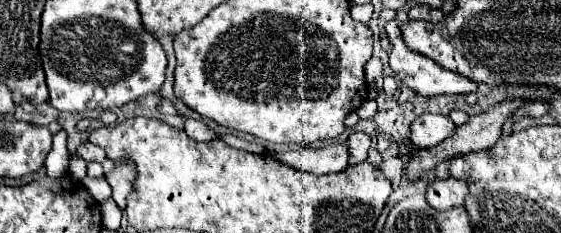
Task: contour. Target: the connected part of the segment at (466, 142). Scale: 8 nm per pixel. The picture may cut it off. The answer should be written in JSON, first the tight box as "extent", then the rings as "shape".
{"extent":[410,101,522,179],"shape":[[[506,101],[502,105],[496,105],[492,109],[488,109],[486,113],[480,113],[480,115],[474,115],[470,117],[470,121],[462,127],[456,129],[456,133],[448,139],[448,141],[442,141],[440,145],[436,145],[434,149],[418,149],[416,153],[410,153],[410,179],[416,179],[420,177],[420,173],[428,167],[434,167],[442,161],[450,161],[454,155],[464,155],[464,153],[470,153],[470,151],[482,151],[482,149],[490,149],[492,145],[496,145],[496,141],[500,139],[502,135],[502,125],[508,121],[508,117],[518,109],[522,107],[520,101]]]}

